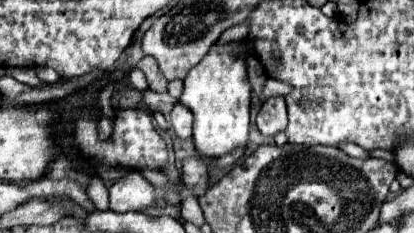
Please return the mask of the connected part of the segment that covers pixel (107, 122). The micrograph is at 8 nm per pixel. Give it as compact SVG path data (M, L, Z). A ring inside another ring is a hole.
M106 115L100 117L100 121L98 121L98 135L100 135L100 139L102 139L102 141L110 139L112 131L114 131L114 119L110 119L110 117L106 117Z

